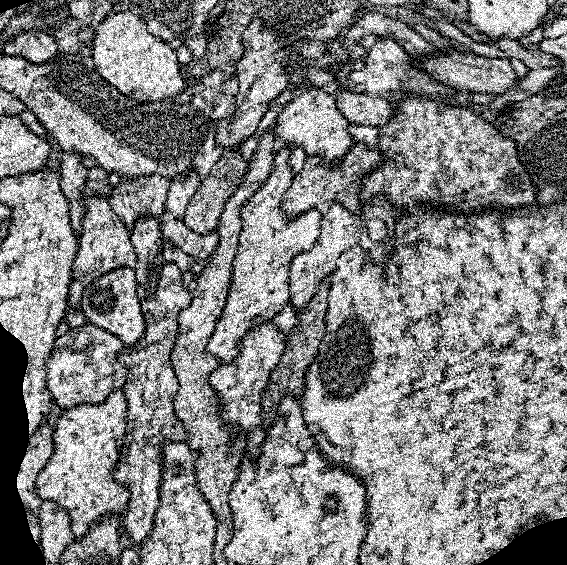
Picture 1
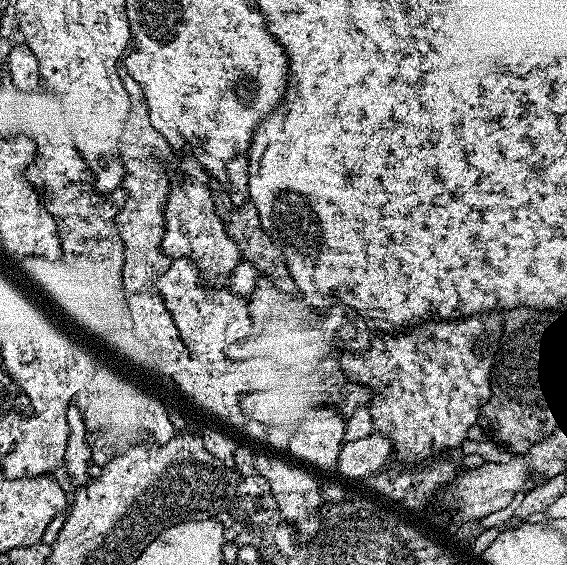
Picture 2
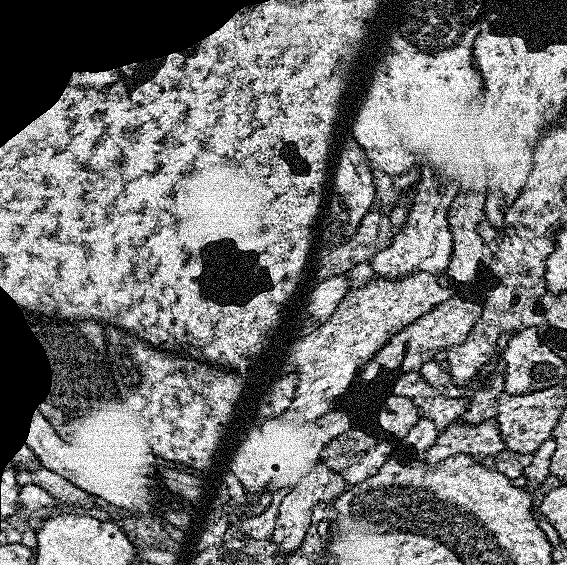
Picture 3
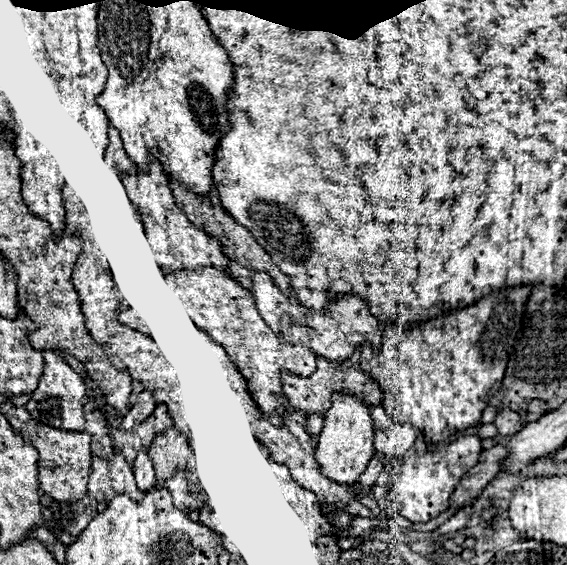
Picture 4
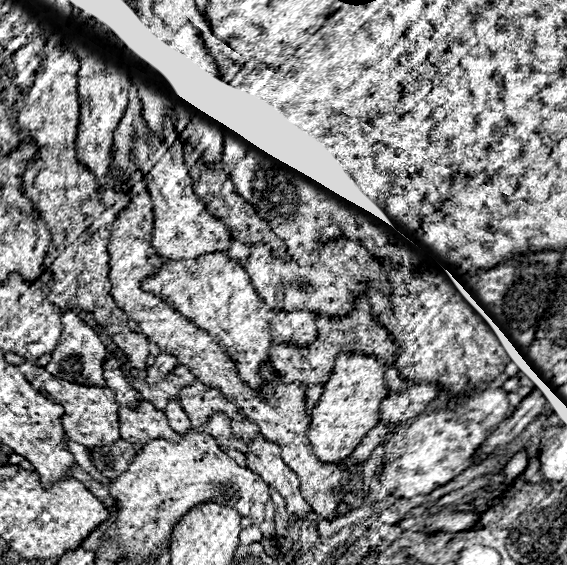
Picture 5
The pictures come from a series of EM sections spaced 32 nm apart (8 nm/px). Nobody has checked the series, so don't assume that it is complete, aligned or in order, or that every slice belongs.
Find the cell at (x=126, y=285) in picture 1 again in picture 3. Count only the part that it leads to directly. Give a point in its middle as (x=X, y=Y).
(x=535, y=368)

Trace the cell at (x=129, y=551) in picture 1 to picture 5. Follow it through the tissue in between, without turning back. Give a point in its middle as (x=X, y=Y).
(x=27, y=59)

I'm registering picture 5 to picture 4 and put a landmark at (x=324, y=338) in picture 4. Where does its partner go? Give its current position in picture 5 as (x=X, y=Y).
(x=324, y=297)

